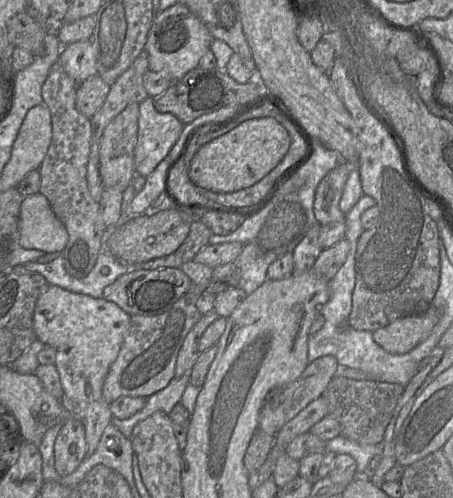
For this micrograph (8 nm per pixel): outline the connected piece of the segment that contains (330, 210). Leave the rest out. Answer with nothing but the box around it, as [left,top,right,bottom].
[313,161,356,224]

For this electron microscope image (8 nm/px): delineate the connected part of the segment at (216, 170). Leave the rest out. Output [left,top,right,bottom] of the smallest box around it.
[188,116,291,192]

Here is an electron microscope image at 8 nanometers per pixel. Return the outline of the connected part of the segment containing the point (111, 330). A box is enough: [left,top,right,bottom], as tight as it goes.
[34,285,131,457]

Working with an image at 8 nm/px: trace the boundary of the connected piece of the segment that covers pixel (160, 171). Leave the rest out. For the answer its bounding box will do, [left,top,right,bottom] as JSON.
[130,155,171,214]

